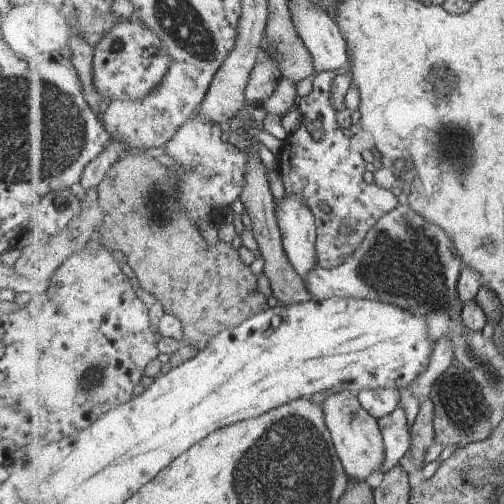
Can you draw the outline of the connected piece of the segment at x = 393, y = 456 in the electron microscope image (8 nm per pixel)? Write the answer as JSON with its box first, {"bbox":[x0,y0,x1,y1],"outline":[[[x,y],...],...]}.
{"bbox":[378,407,412,474],"outline":[[[397,407],[391,414],[378,419],[386,444],[386,459],[382,468],[384,474],[395,468],[412,449],[412,429],[409,430],[407,414]]]}

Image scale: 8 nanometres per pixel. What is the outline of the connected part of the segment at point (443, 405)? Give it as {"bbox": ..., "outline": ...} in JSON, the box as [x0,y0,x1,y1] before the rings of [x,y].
{"bbox":[431,362,495,450],"outline":[[[456,362],[437,379],[433,385],[431,398],[436,406],[434,420],[436,442],[443,448],[449,446],[455,450],[465,448],[471,443],[489,439],[495,430],[491,422],[490,404],[484,397],[480,384],[474,379],[473,373],[460,362]]]}

